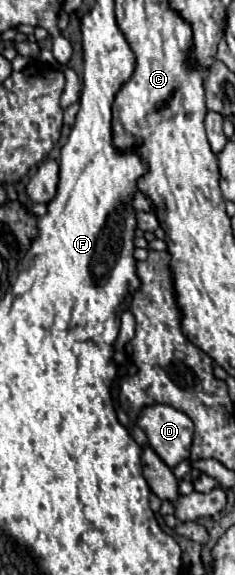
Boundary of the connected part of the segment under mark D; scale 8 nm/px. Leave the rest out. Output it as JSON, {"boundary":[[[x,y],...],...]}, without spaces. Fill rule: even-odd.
{"boundary":[[[155,403],[139,411],[137,425],[145,431],[153,451],[173,469],[179,461],[189,459],[193,439],[193,421],[171,405]]]}

